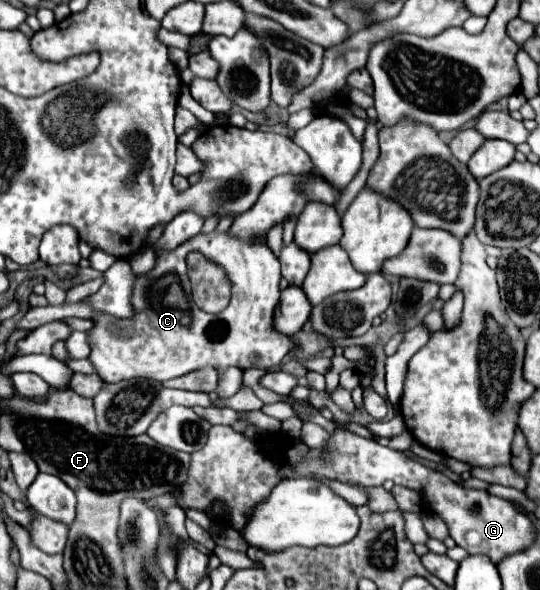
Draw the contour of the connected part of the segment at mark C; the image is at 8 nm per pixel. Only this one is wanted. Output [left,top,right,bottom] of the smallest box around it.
[88,234,296,382]

